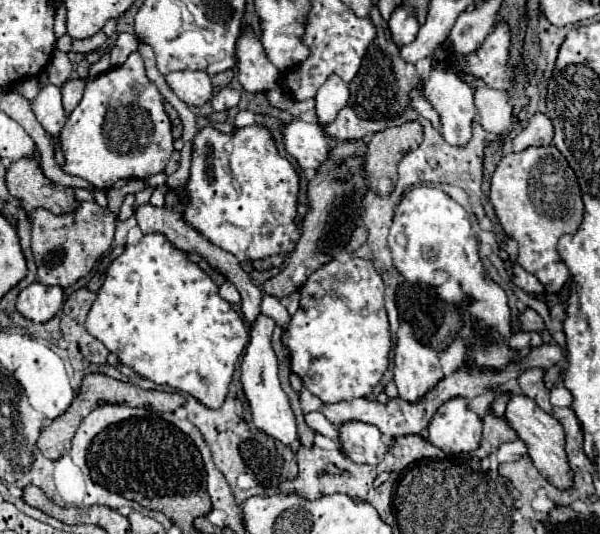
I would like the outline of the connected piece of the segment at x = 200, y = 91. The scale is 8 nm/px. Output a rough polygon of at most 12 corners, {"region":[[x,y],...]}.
{"region":[[205,71],[165,75],[173,93],[189,107],[213,97]]}

